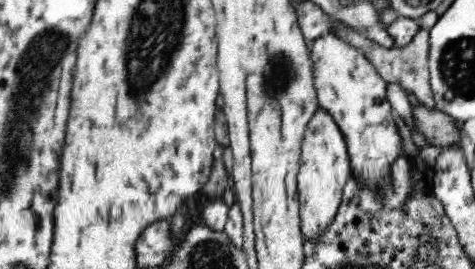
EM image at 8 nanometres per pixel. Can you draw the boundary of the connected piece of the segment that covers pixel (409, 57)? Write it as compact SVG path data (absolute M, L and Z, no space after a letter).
M419 30L417 36L409 43L409 45L399 49L386 49L377 43L369 40L365 35L357 34L357 31L349 33L347 37L351 47L356 48L362 55L376 68L380 77L389 85L395 84L403 87L409 93L417 96L419 103L426 108L435 108L433 94L431 94L431 85L429 82L429 51L430 51L430 33Z

